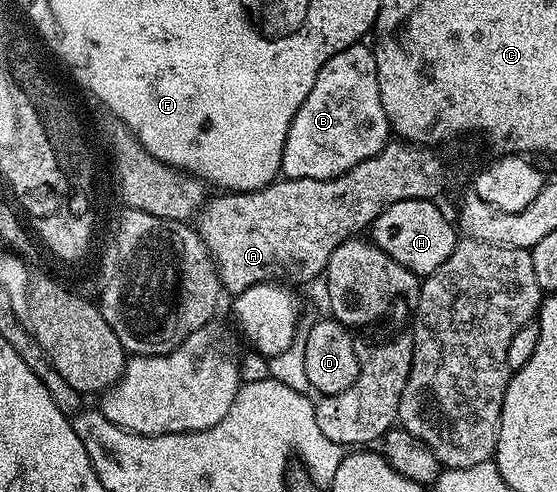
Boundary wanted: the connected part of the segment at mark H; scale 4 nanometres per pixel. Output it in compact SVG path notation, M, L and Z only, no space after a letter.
M410 199L389 205L376 217L369 228L370 238L382 251L389 253L393 261L405 265L414 275L432 275L453 253L457 242L457 227L443 216L438 202L429 199Z

